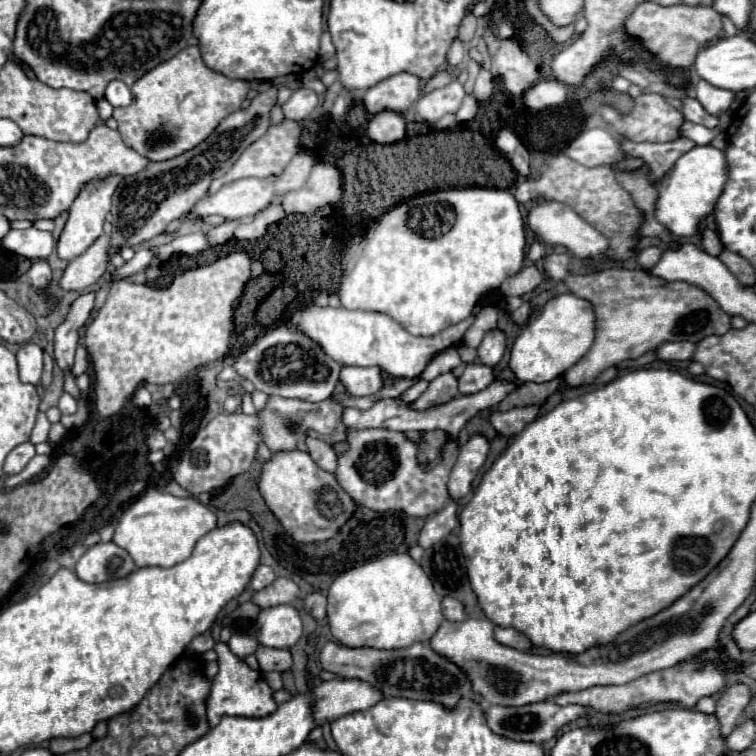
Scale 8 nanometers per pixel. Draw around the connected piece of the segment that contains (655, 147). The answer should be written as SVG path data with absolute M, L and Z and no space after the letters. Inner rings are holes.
M622 137L620 145L630 157L638 157L648 163L650 165L648 179L652 183L658 183L662 179L662 175L674 165L674 161L682 153L690 151L696 143L690 139L684 139L684 137L670 141L670 143L632 143L626 137Z

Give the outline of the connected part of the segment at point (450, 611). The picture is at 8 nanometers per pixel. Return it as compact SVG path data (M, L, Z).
M444 597L442 599L442 613L448 621L464 621L466 619L466 613L464 613L464 607L458 599L454 597Z

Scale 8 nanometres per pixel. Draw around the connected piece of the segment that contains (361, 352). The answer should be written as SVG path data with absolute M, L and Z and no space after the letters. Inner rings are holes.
M312 303L288 319L288 323L296 323L298 333L306 333L306 337L322 345L322 351L328 357L334 357L334 361L338 361L340 365L358 365L358 367L376 365L384 373L396 379L402 379L402 377L412 379L420 375L426 369L430 357L438 355L440 351L456 343L462 343L464 331L472 325L472 321L474 317L468 317L466 321L452 325L438 335L414 337L402 325L398 325L392 317L384 313L368 313L368 311L358 311L358 309L350 311L344 307L320 307Z

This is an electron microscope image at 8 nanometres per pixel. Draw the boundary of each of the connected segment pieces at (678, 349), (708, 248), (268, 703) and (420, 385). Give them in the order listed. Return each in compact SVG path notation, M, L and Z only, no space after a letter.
M680 341L680 343L666 343L656 349L656 357L662 361L686 361L692 357L696 343L690 341Z
M704 231L704 235L702 235L702 245L704 245L704 251L706 253L710 253L710 255L720 255L722 253L722 249L724 249L724 245L722 245L722 241L718 239L718 235L714 233L714 231Z
M216 643L214 651L218 653L218 673L212 679L210 697L206 699L206 715L210 721L210 727L218 725L222 715L240 715L240 717L266 717L272 711L276 711L276 701L272 697L272 689L264 681L262 673L252 671L242 659L230 653L226 643Z
M420 379L418 383L414 383L412 387L408 387L400 397L396 397L398 401L406 401L406 405L410 405L412 401L416 401L418 397L420 397L420 393L424 391L428 387L428 381L424 381L424 379Z

